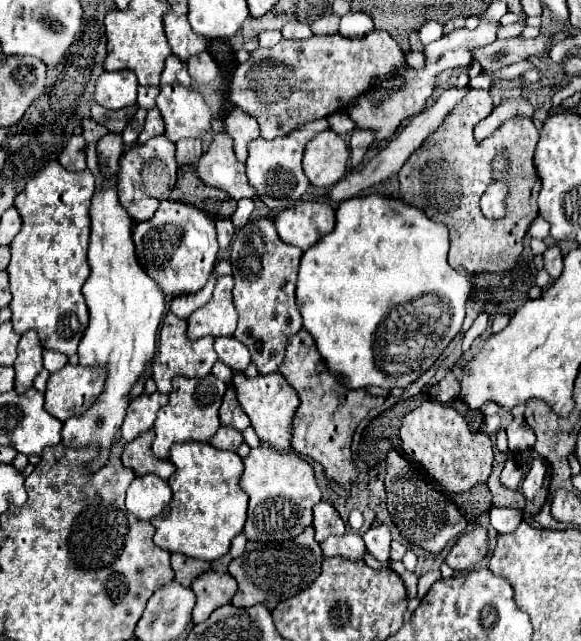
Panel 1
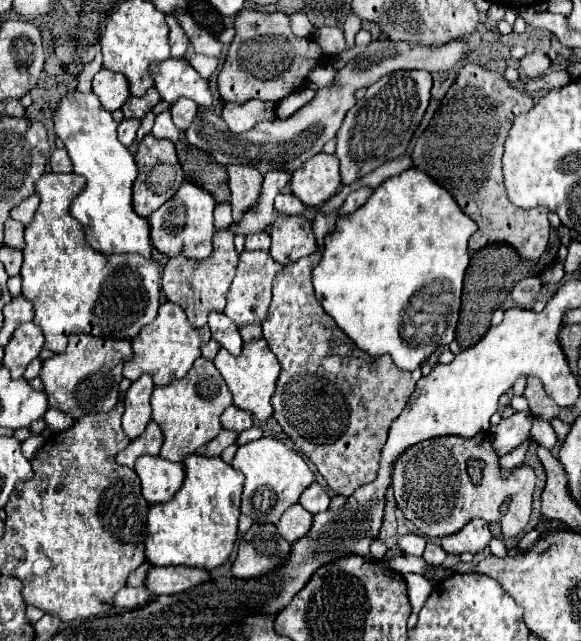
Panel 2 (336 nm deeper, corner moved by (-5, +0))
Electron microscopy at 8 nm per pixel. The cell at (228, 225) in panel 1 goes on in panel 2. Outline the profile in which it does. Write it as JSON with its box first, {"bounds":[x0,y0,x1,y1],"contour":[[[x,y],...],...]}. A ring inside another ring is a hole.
{"bounds":[214,202,232,230],"contour":[[[228,202],[224,204],[218,204],[216,210],[214,210],[214,226],[220,230],[220,228],[226,228],[232,224],[232,208]]]}

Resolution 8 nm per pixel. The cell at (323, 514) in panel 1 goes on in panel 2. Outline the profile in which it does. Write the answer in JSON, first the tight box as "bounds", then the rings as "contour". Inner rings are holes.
{"bounds":[300,482,330,514],"contour":[[[314,482],[310,488],[306,488],[306,492],[302,492],[300,504],[302,504],[310,514],[318,514],[318,512],[328,510],[330,496],[328,496],[328,492],[326,492],[318,482]]]}

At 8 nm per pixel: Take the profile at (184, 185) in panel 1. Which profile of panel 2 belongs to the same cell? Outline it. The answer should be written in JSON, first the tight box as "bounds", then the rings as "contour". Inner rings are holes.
{"bounds":[176,140,230,202],"contour":[[[186,140],[176,142],[176,154],[180,158],[186,180],[202,186],[206,192],[210,192],[214,196],[216,202],[230,200],[228,174],[226,174],[224,166],[220,166],[206,152],[190,146]]]}

